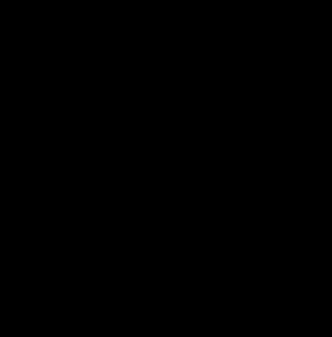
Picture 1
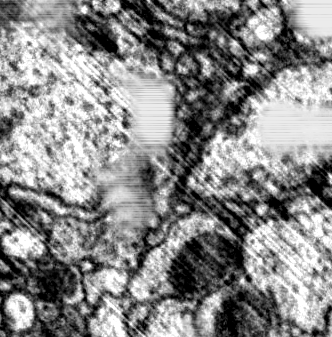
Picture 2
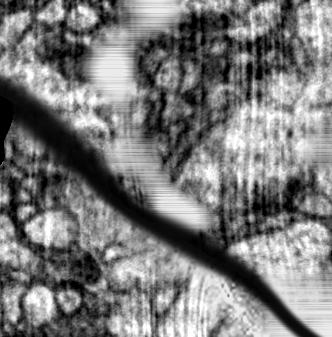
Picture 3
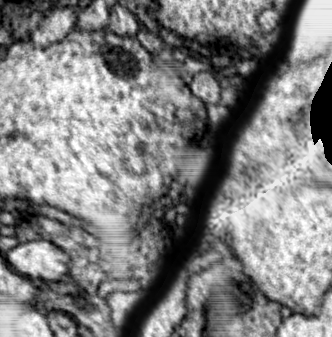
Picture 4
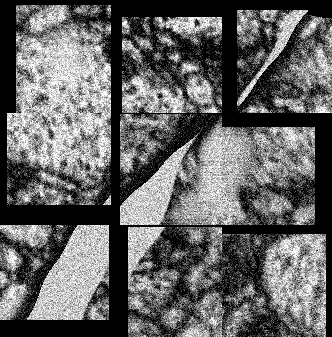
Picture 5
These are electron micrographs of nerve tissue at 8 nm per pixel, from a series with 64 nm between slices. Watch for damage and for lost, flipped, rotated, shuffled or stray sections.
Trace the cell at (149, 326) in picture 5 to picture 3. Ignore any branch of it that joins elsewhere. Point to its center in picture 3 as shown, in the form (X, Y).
(134, 325)

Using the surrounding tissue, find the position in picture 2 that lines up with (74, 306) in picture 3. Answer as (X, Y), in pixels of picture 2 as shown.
(53, 316)

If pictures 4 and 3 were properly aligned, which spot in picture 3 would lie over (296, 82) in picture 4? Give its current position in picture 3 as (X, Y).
(320, 89)

